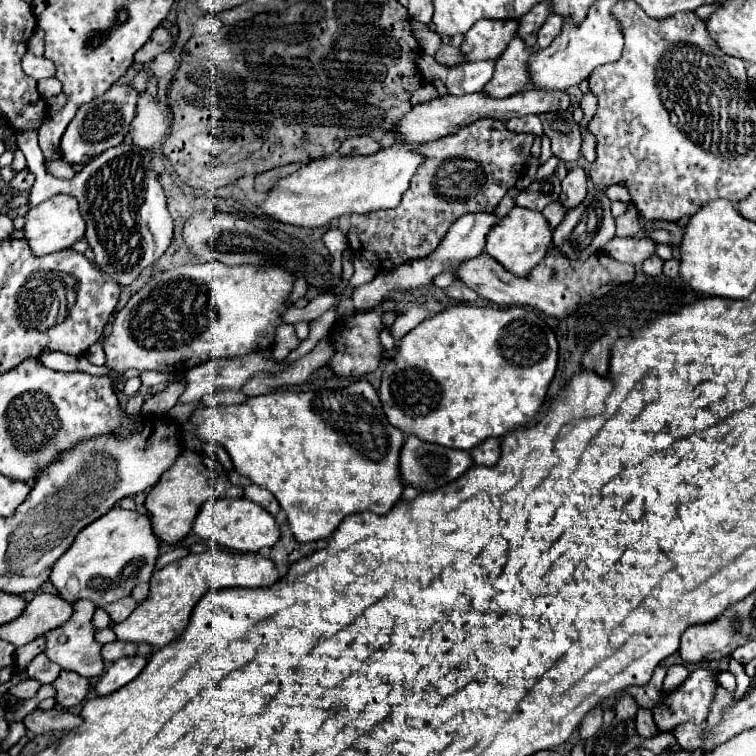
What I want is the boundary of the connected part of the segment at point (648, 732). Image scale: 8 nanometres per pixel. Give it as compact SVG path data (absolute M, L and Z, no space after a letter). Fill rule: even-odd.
M639 709L637 711L637 719L635 719L635 727L637 727L637 733L641 737L655 737L659 733L655 721L653 721L653 715L651 711L647 709Z

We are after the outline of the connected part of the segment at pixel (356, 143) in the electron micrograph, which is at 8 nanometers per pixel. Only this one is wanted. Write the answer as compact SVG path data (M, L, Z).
M353 137L339 147L341 155L375 155L379 151L379 143L371 137Z

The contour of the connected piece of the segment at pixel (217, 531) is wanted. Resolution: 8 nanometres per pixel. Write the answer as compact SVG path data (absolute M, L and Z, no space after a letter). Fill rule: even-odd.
M209 499L193 523L193 533L205 541L220 544L241 553L253 553L263 547L273 547L279 541L279 525L275 517L261 505L241 499Z

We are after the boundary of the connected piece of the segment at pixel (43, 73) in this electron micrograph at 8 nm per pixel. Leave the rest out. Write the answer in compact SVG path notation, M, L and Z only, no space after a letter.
M27 53L23 57L23 71L33 77L33 79L47 79L47 77L55 77L55 65L53 61L49 61L47 57L37 57L33 53Z

